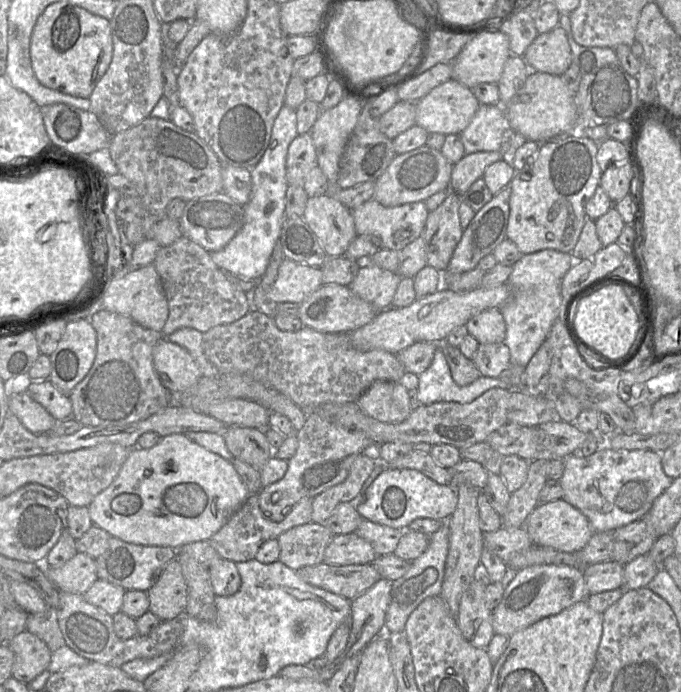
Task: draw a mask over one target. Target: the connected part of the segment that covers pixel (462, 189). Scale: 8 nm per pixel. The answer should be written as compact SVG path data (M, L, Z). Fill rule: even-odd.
M506 137L497 151L466 154L452 167L450 188L458 195L464 195L470 186L483 174L486 168L498 160L510 163L510 138Z

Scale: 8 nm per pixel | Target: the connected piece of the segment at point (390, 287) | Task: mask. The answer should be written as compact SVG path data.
M362 265L348 286L358 297L383 311L392 307L401 278L396 272L375 265Z

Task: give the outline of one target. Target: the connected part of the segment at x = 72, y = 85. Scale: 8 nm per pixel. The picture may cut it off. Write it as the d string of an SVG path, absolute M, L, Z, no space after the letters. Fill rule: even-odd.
M66 1L48 5L32 31L30 57L39 82L51 89L89 98L112 59L110 21Z

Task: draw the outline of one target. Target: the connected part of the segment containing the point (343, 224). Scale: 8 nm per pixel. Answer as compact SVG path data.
M331 194L309 197L303 220L316 234L329 257L343 256L358 236L351 210Z

